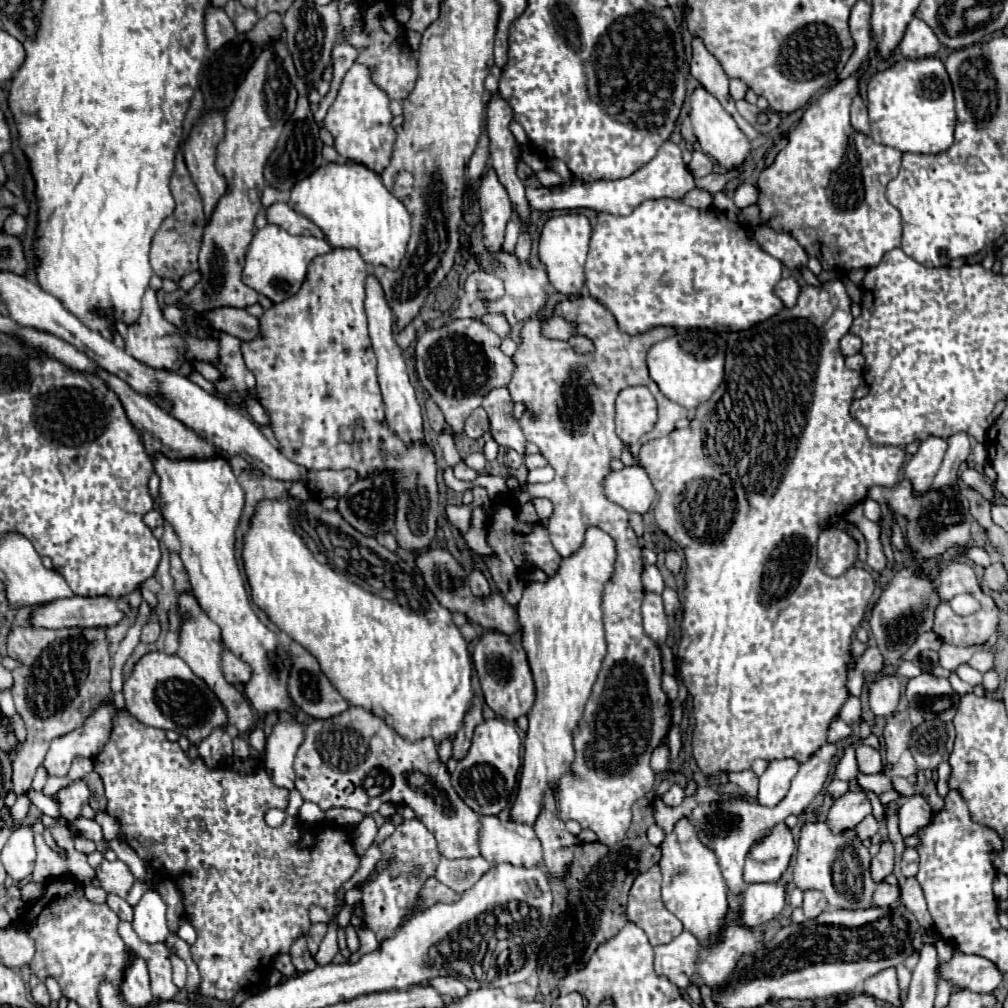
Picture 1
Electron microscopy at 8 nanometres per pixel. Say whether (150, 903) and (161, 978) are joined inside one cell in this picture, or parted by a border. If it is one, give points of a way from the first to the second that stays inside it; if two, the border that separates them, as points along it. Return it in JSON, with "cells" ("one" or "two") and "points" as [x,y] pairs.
{"cells":"two","points":[[132,922],[133,931],[135,931],[135,933],[138,935],[138,938],[141,939],[141,941],[145,941],[145,943],[150,944],[164,942]]}

